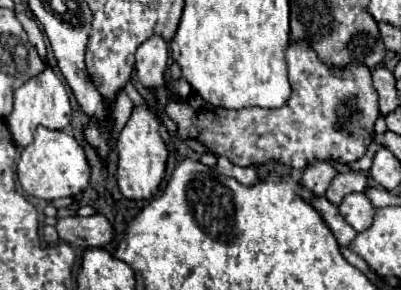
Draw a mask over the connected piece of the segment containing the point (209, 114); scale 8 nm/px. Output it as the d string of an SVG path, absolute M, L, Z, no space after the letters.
M290 42L286 50L288 76L292 86L290 100L276 110L264 108L244 108L244 110L224 110L224 108L200 108L196 112L196 96L188 100L174 98L166 106L166 114L178 124L178 138L196 138L206 148L216 154L224 154L236 166L258 166L268 162L282 162L292 168L306 168L314 160L334 160L340 164L354 162L362 158L374 136L374 122L380 116L378 94L372 86L372 74L366 66L352 68L328 68L316 52L306 42Z

